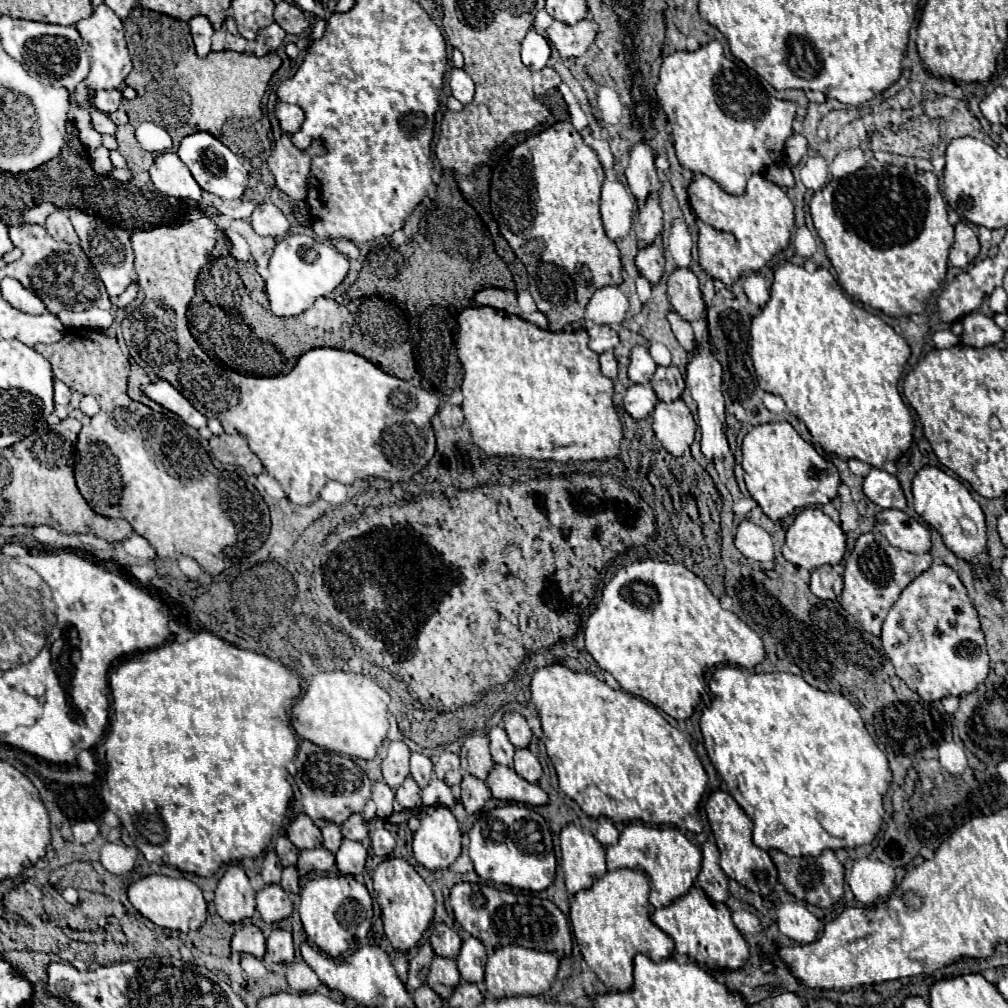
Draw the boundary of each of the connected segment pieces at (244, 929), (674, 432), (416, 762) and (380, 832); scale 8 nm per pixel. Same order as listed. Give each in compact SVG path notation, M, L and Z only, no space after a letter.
M248 920L240 922L240 924L236 924L234 936L232 936L232 950L234 952L246 952L246 954L252 954L256 958L262 958L266 952L264 934L252 922L248 922Z
M674 400L670 404L658 402L652 412L652 430L662 446L678 458L694 442L696 422L682 400Z
M414 752L414 754L410 756L410 776L414 778L414 782L416 782L420 788L428 786L428 782L430 782L432 776L434 776L430 758L424 756L424 754Z
M376 828L370 834L372 840L372 850L376 856L390 856L394 850L394 836L386 828Z

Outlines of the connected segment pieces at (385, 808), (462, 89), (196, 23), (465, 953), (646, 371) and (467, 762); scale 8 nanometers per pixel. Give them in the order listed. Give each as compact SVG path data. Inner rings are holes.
M378 782L372 786L372 800L378 808L378 818L388 818L392 814L394 790L386 782Z
M454 68L450 72L450 90L454 98L458 98L462 104L468 104L474 96L474 82L464 70Z
M194 16L188 24L190 24L194 44L196 44L196 54L206 56L210 52L210 38L214 34L212 24L208 22L206 16Z
M468 938L462 944L462 950L456 958L458 972L466 982L482 982L484 980L484 964L486 964L486 950L480 940Z
M634 346L628 366L628 378L634 384L650 384L650 378L656 370L656 364L646 346Z
M472 734L464 740L462 752L460 752L460 762L462 762L464 772L468 772L480 780L488 778L488 772L494 766L488 744L490 744L488 738L480 736L480 734Z

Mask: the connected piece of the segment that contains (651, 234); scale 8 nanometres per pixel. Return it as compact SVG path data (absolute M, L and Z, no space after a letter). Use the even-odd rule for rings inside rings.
M648 198L644 204L640 204L640 214L634 230L640 246L654 244L656 238L662 234L662 210L656 200Z

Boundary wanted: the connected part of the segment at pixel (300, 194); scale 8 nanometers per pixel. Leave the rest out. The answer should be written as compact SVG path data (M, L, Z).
M282 134L282 138L274 144L268 158L268 170L274 176L276 186L292 200L300 202L306 198L310 176L310 154L298 150L290 142L288 134Z

